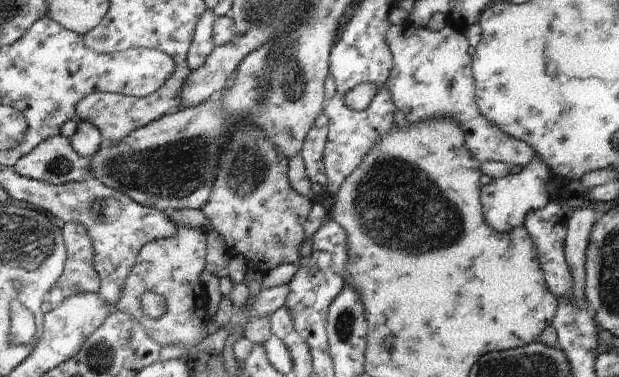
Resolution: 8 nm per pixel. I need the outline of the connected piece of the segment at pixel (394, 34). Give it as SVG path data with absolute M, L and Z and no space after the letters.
M405 23L390 26L387 42L393 55L393 68L385 86L392 94L397 109L404 113L408 123L423 124L428 120L444 120L448 116L454 118L455 123L463 131L463 138L470 155L480 163L502 161L502 163L510 163L512 166L524 167L535 158L535 151L527 143L510 137L480 113L475 98L472 58L468 54L469 44L464 32L461 33L458 28L448 25L448 23L439 32L433 32L427 27L415 26L413 23Z

